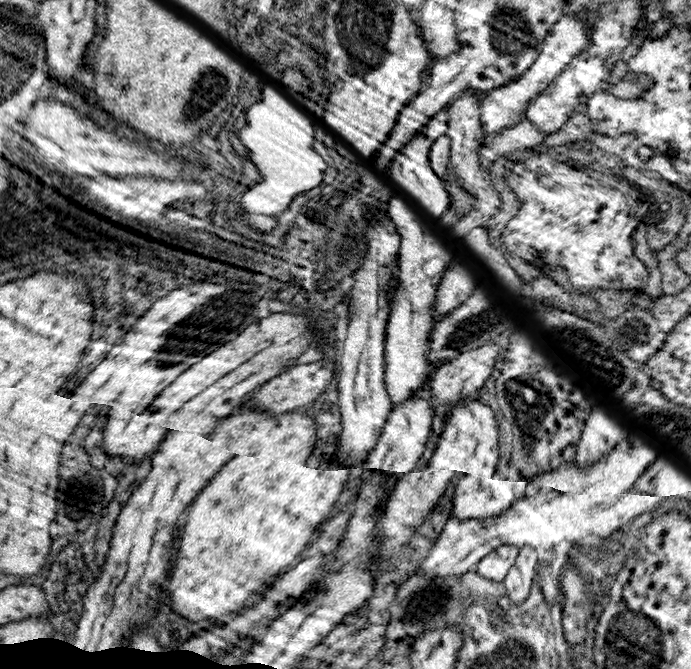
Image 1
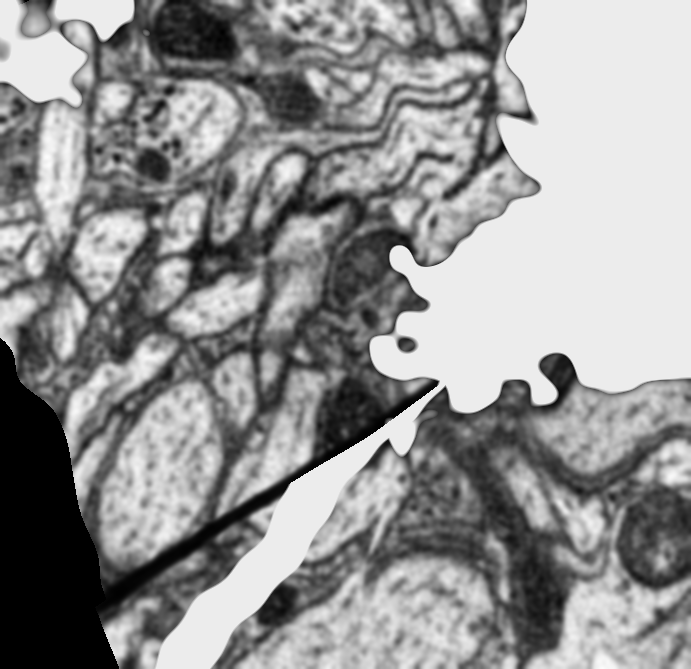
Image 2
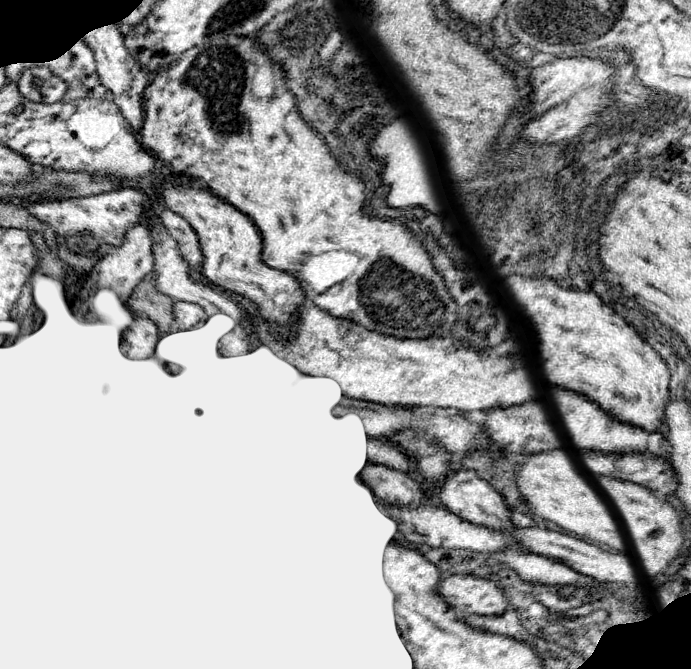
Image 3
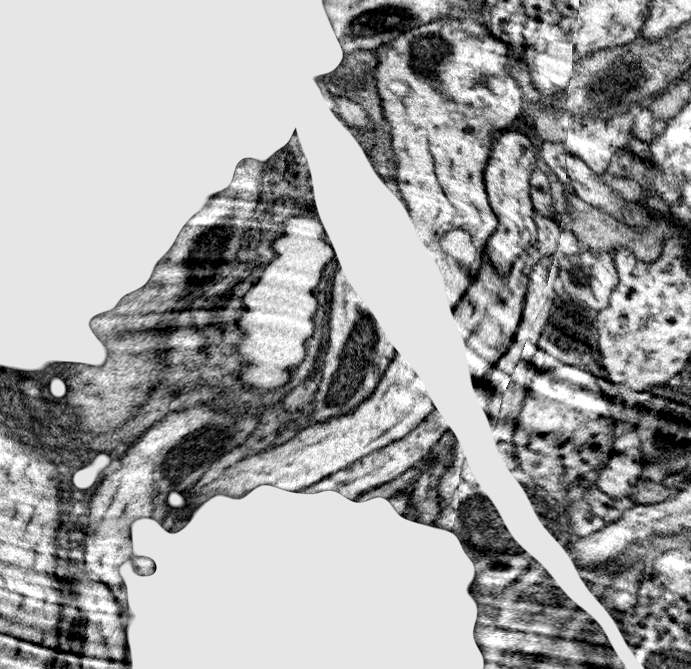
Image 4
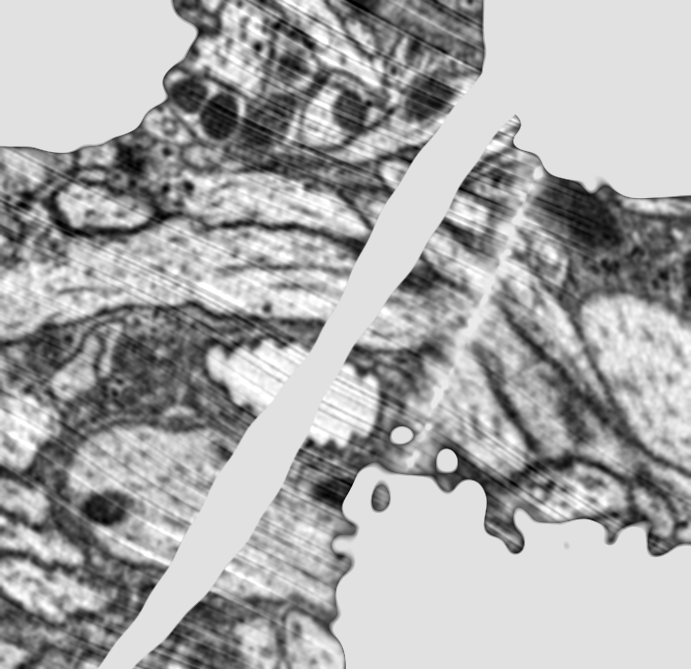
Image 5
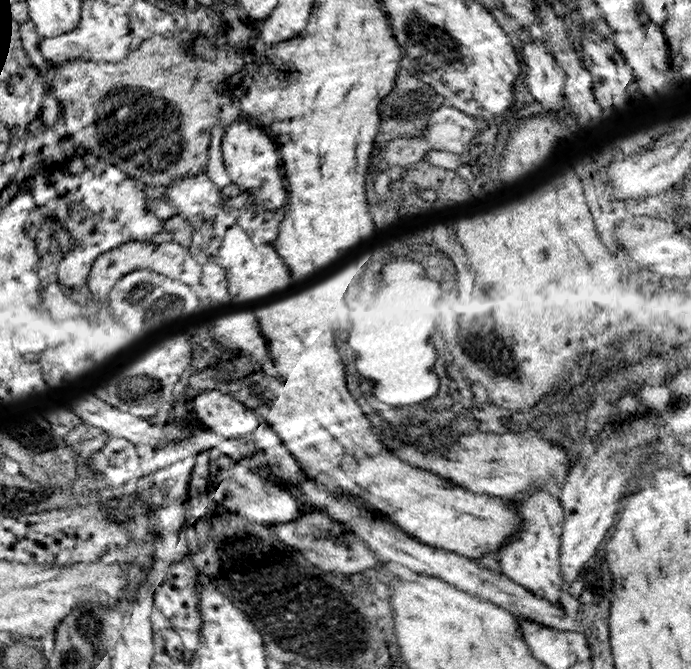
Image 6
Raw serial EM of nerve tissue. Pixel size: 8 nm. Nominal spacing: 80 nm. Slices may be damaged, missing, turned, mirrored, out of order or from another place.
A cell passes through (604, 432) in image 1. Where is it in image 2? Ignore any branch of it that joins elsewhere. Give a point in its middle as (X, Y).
(113, 98)

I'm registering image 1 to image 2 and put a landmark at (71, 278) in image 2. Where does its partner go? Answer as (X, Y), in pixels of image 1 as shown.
(472, 532)

